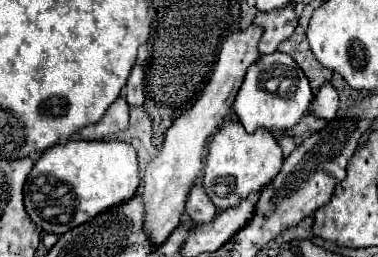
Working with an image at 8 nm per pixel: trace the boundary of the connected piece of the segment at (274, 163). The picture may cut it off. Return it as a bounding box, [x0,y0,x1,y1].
[204,120,282,210]

